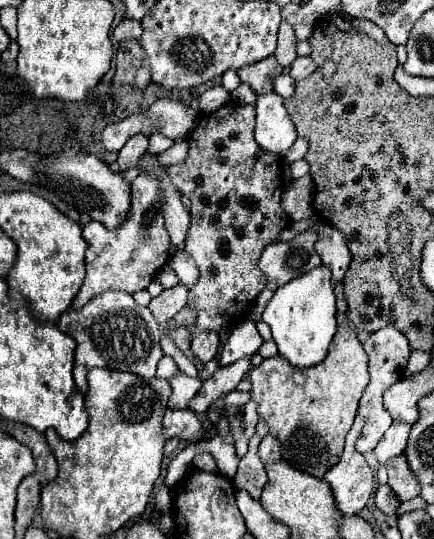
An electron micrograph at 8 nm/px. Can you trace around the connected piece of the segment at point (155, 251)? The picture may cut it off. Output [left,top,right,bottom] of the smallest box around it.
[73,174,171,308]

